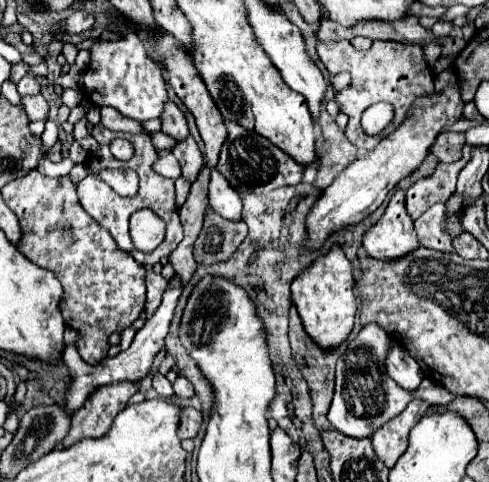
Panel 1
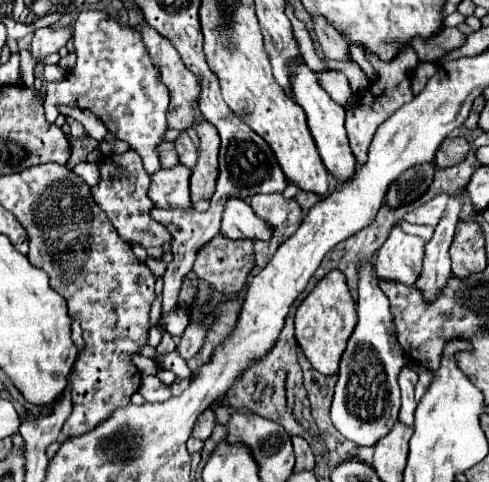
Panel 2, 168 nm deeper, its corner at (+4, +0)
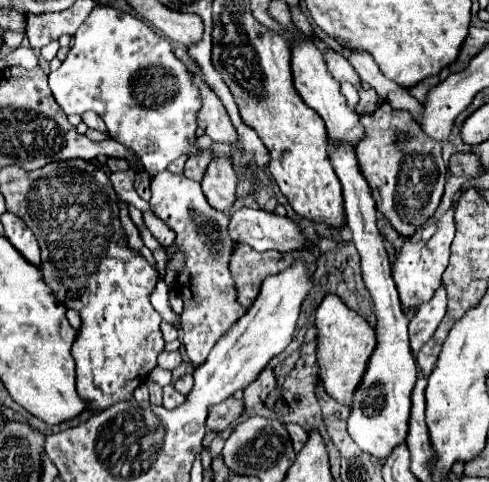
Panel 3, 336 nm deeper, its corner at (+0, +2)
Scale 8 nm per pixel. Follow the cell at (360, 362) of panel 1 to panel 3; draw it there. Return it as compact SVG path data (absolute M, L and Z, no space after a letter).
M328 141L328 153L344 189L344 209L346 209L348 227L352 229L352 241L358 253L362 255L362 277L366 289L372 295L376 317L378 317L378 327L376 327L378 345L368 361L364 381L354 393L354 405L348 417L348 433L364 453L384 461L388 459L388 453L392 453L392 449L404 443L408 437L408 413L412 407L410 395L418 379L418 369L408 345L408 317L402 311L398 291L390 275L388 255L384 251L382 237L376 227L376 203L372 199L370 187L358 167L358 159L354 157L350 145L334 147L334 143Z

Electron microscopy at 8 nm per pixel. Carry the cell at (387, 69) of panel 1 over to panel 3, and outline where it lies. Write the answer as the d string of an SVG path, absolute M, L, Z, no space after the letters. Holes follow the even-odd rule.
M382 103L372 115L362 115L360 121L366 127L366 137L358 143L356 157L376 199L376 209L404 239L412 239L432 219L444 193L446 163L442 161L442 145L440 141L428 141L410 113L394 111L388 103ZM398 135L406 135L408 143L398 145Z

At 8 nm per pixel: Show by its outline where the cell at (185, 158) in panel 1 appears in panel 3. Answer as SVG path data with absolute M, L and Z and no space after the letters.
M170 171L156 173L152 181L150 209L160 217L172 231L176 231L176 251L184 253L186 261L176 277L176 291L184 301L182 313L182 343L188 359L194 365L202 365L216 345L216 341L246 313L236 301L236 287L228 269L232 249L236 243L228 233L230 215L216 211L208 205L200 183L174 175Z

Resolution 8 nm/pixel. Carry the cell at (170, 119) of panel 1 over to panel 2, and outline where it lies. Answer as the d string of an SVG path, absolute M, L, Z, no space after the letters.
M180 131L178 139L174 141L174 149L178 151L180 163L184 163L186 167L192 169L194 163L196 163L196 159L198 159L198 149L194 147L194 143L192 143L192 139L188 137L186 131Z

